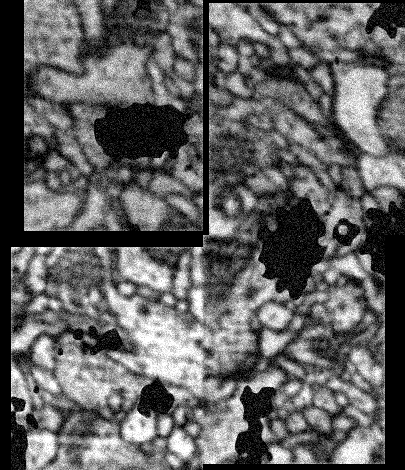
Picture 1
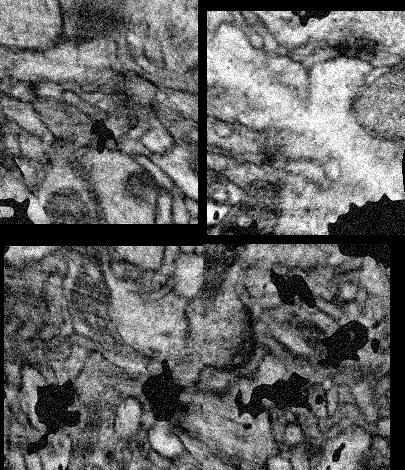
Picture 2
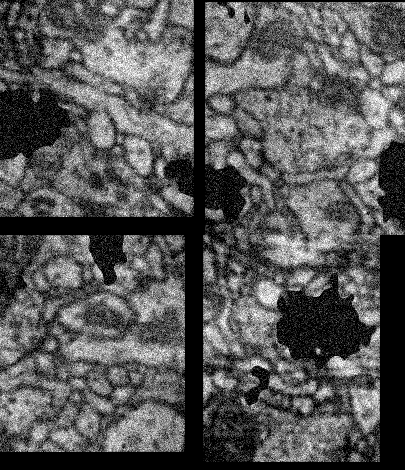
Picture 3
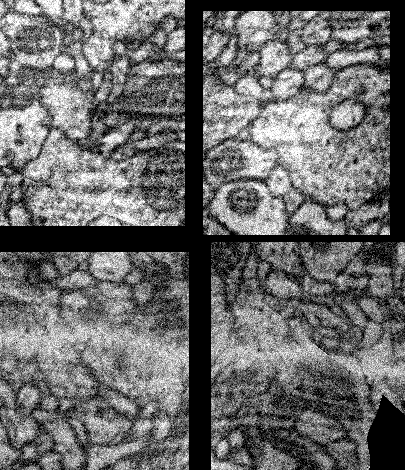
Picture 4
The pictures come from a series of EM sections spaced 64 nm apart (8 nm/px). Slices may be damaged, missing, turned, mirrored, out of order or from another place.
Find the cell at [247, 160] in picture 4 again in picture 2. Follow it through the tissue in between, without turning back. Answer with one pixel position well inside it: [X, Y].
[242, 176]

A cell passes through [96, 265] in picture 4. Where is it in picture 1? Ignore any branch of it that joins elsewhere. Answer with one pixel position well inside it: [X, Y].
[274, 317]

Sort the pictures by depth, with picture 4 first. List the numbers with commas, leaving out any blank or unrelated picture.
4, 3, 2, 1

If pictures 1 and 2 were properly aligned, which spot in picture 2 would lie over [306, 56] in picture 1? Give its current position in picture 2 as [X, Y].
[287, 63]

